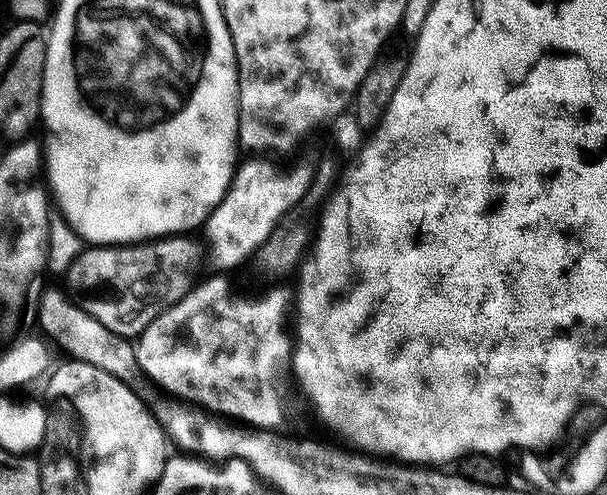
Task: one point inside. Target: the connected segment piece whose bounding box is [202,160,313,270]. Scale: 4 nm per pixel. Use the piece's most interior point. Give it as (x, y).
(257, 200)

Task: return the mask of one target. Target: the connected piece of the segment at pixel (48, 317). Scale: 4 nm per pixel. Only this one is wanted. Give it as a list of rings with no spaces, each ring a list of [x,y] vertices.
[[[52,288],[49,292],[41,294],[40,305],[36,308],[36,320],[40,323],[41,328],[39,331],[53,345],[56,343],[65,352],[63,354],[65,357],[81,360],[90,366],[98,366],[98,370],[106,370],[106,374],[114,374],[114,378],[118,378],[126,386],[130,386],[133,392],[143,393],[146,377],[136,361],[133,341],[129,337],[114,334],[114,330],[106,330],[106,326],[102,326],[102,322],[98,322],[98,318],[86,314],[86,310],[82,310],[71,295],[61,292]]]

